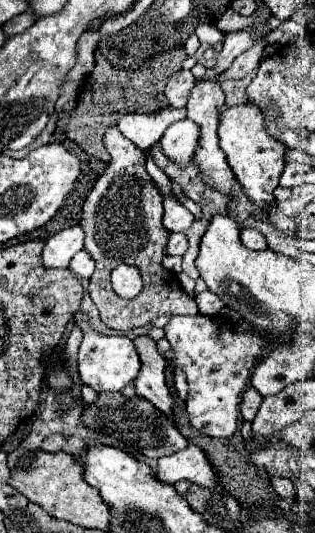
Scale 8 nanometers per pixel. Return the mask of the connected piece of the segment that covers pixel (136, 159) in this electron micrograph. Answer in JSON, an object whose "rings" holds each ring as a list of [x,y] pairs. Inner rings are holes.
{"rings":[[[109,127],[103,141],[111,161],[83,203],[79,219],[79,225],[85,231],[85,251],[89,251],[97,263],[95,273],[89,279],[89,295],[101,313],[101,321],[111,329],[125,331],[149,325],[159,315],[197,315],[199,307],[195,299],[183,293],[177,275],[163,267],[171,231],[163,227],[163,197],[145,171],[143,151],[123,137],[117,127]],[[121,263],[141,271],[143,291],[133,299],[119,297],[111,287],[111,271]]]}

